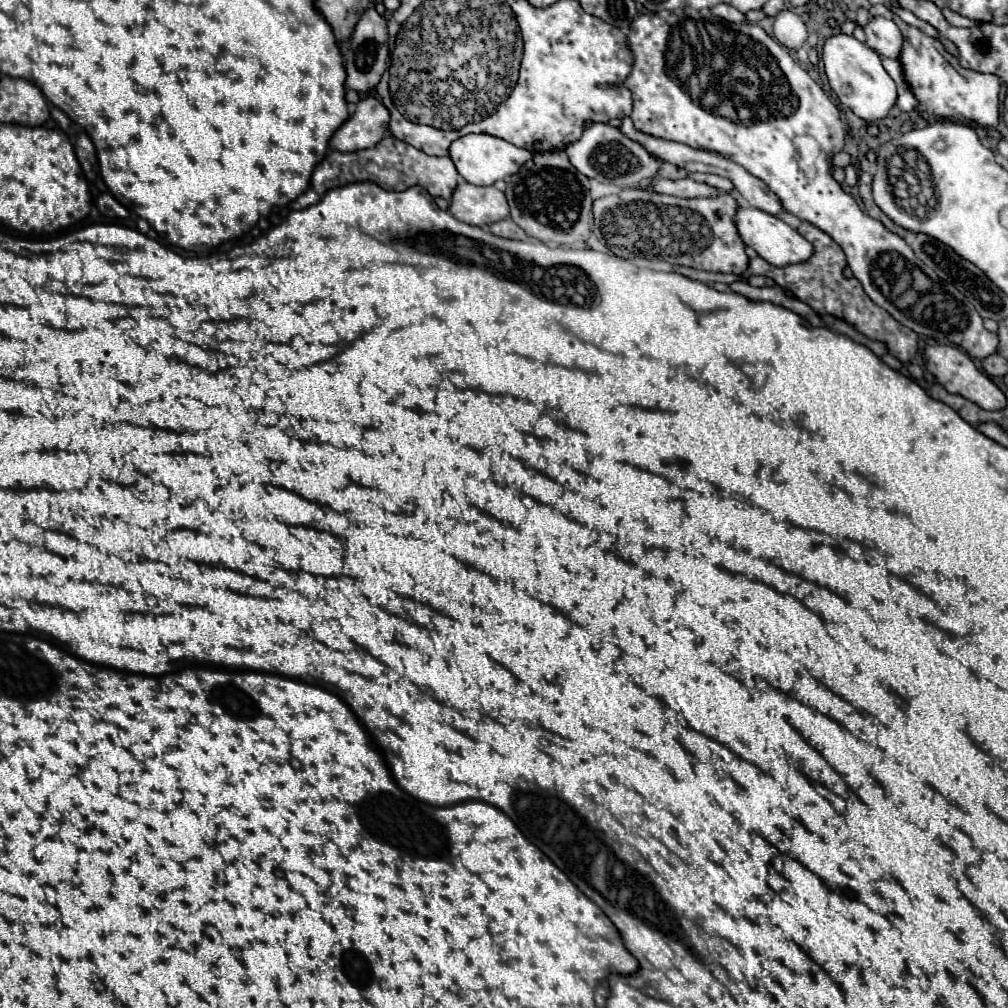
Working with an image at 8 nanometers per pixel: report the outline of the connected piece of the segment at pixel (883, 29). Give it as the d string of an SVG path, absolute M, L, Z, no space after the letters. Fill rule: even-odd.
M873 17L865 27L865 37L867 37L867 45L891 59L899 59L901 53L901 45L903 45L903 37L899 27L883 17Z

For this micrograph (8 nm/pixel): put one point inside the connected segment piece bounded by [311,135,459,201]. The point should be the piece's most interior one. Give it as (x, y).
(393, 164)

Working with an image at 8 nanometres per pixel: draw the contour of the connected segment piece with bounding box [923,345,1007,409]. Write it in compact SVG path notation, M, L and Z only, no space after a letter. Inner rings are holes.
M935 345L935 347L925 347L923 349L923 361L927 371L933 373L933 377L949 391L949 393L957 393L977 405L983 405L985 409L1003 409L1007 405L1005 395L997 389L997 385L987 379L987 375L983 375L973 361L969 359L969 355L965 351L961 351L959 347L953 345Z

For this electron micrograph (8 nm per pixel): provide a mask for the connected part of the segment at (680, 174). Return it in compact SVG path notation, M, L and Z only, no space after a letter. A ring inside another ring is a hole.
M663 163L659 167L659 177L663 177L663 179L683 179L683 177L687 177L687 173L683 169L671 165L671 163Z

